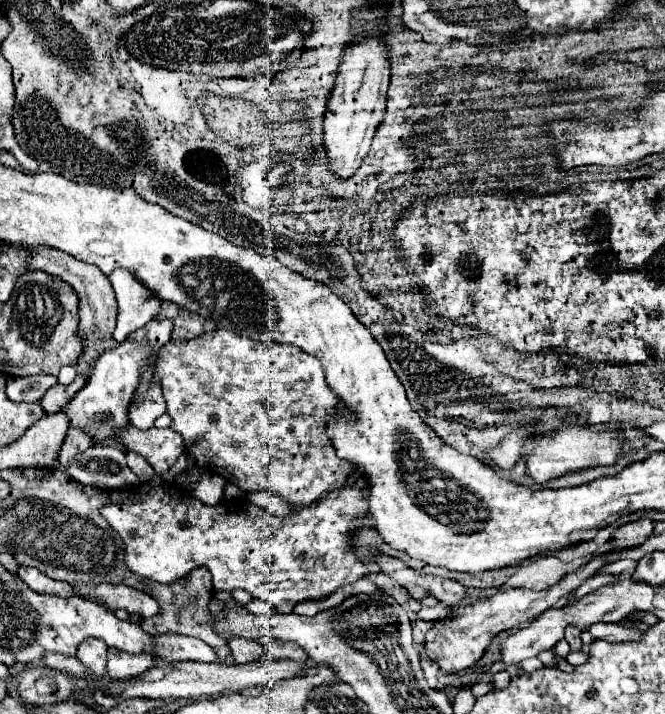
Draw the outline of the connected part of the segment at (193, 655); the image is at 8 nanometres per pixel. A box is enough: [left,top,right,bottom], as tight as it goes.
[156,635,216,661]

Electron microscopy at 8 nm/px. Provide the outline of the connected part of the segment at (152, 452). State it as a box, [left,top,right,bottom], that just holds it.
[118,427,184,473]

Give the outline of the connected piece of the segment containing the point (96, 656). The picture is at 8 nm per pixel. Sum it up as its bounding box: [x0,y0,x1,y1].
[77,637,106,673]

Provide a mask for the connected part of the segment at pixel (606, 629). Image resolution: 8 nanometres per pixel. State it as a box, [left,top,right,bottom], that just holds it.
[588,621,642,643]

